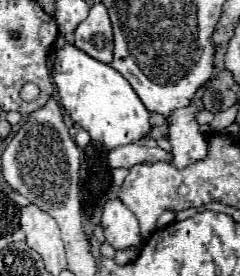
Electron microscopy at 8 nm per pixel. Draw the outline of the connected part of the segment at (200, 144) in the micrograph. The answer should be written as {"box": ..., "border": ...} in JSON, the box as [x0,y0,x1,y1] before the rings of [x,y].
{"box":[166,87,208,169],"border":[[[204,87],[196,91],[196,97],[192,97],[188,107],[172,111],[172,115],[166,119],[168,139],[172,143],[172,153],[174,153],[172,165],[176,169],[184,169],[186,165],[192,165],[194,161],[206,157],[208,143],[198,131],[198,123],[196,123],[196,115],[204,107],[202,95],[204,95]]]}

